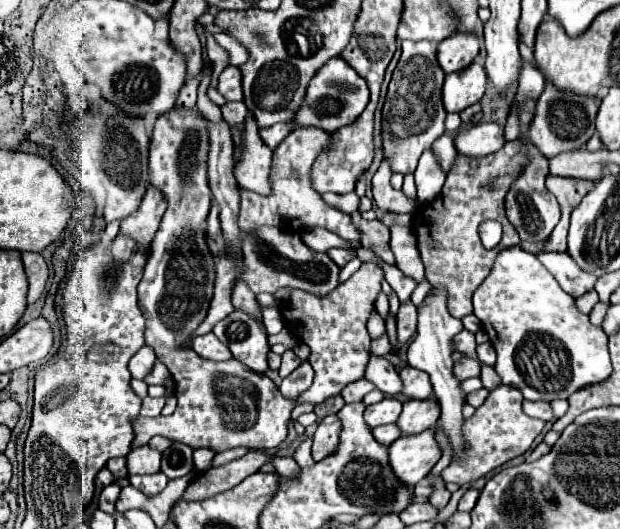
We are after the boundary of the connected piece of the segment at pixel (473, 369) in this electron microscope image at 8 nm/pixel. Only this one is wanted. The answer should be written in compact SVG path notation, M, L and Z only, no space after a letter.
M462 358L454 364L454 372L458 372L458 376L462 376L462 380L480 376L480 362L472 360L472 358Z

